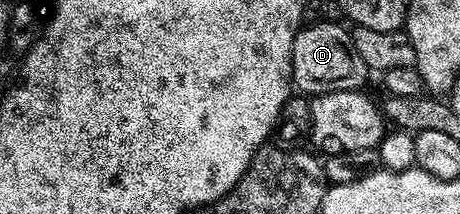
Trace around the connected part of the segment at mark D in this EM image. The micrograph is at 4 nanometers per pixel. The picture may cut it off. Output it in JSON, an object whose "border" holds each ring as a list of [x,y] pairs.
{"border":[[[338,22],[321,23],[307,23],[299,28],[292,42],[293,87],[310,98],[333,92],[359,91],[366,80],[368,69],[364,58],[356,54],[356,46],[352,46],[350,32],[342,29],[343,25]]]}

